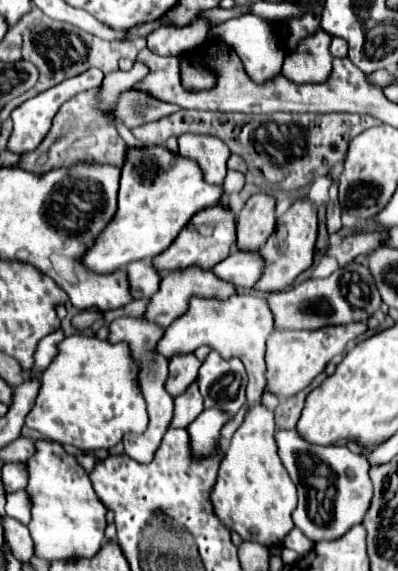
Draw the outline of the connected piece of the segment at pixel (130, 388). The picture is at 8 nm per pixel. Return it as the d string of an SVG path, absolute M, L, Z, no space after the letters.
M83 333L65 337L59 343L59 355L43 371L43 385L25 425L55 443L73 445L83 451L111 449L127 431L143 433L149 423L135 379L137 367L125 343L113 345Z

